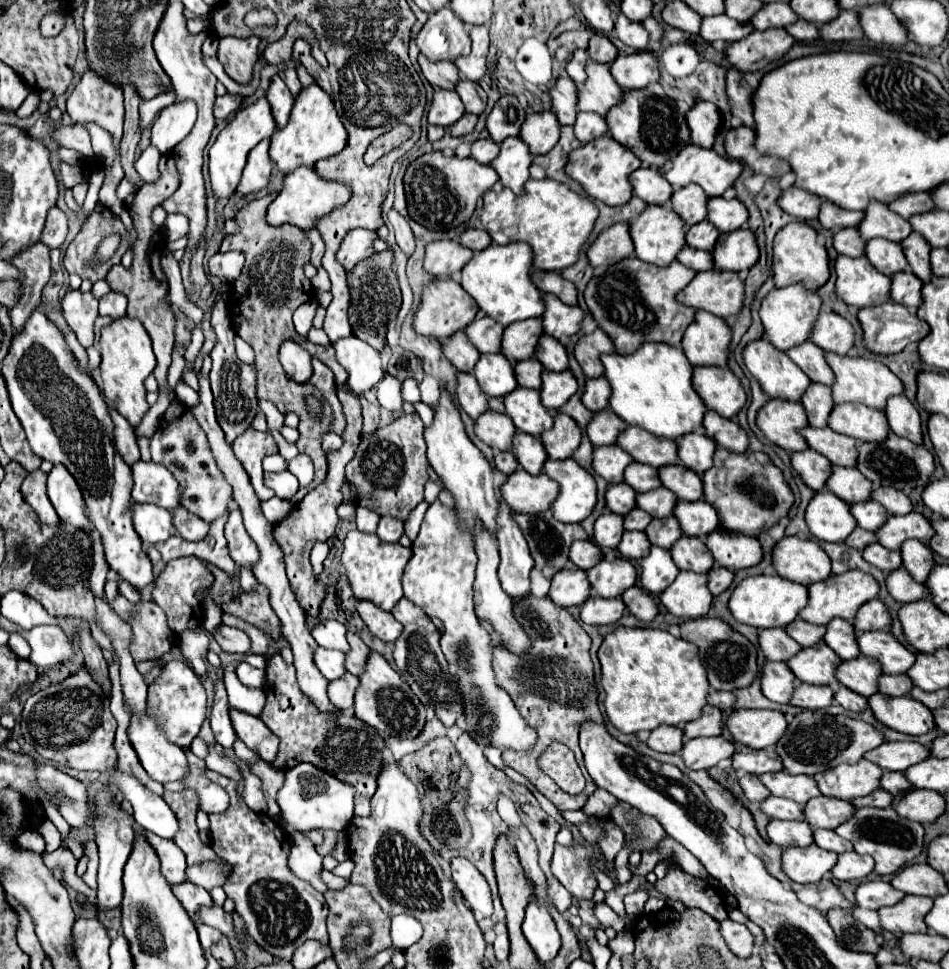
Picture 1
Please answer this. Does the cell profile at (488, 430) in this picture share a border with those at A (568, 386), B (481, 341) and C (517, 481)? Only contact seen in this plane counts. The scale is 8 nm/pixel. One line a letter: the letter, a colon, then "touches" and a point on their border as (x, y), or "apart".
A: apart
B: apart
C: apart

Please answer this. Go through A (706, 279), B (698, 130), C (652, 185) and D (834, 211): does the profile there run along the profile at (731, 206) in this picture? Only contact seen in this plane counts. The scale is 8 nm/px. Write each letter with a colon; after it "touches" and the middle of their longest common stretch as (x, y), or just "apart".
A: apart
B: apart
C: apart
D: apart

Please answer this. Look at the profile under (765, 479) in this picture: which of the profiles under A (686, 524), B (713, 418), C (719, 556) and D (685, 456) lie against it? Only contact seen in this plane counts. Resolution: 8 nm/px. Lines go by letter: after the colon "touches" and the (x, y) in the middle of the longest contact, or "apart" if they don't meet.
A: touches (714, 509)
B: touches (731, 452)
C: touches (737, 532)
D: touches (712, 462)

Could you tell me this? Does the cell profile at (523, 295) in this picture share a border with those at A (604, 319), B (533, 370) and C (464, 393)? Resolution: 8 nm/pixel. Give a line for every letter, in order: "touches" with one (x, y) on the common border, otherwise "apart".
A: apart
B: apart
C: apart

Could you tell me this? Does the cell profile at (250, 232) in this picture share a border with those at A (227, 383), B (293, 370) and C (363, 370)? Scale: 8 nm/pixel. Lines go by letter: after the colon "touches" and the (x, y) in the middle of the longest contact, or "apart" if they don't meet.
A: touches (256, 383)
B: touches (282, 366)
C: touches (340, 363)

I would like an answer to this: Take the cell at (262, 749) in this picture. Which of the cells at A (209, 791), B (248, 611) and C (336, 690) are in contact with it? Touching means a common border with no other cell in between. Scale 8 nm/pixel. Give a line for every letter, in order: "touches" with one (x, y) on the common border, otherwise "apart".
A: apart
B: apart
C: apart

